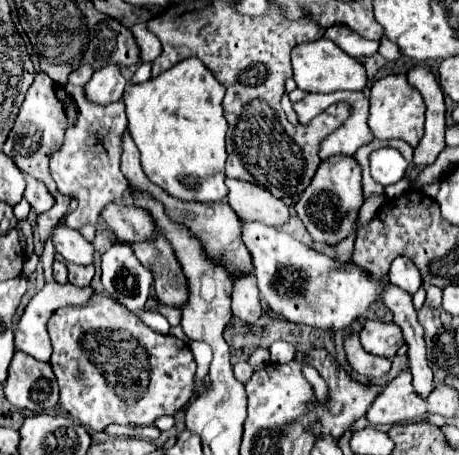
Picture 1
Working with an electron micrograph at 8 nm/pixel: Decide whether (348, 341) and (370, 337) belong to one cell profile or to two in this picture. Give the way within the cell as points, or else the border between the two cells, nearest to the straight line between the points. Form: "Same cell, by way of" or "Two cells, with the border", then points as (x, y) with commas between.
Two cells, with the border (359, 335), (362, 347), (367, 352), (370, 352), (375, 356), (382, 356), (387, 357), (388, 359), (392, 359)

